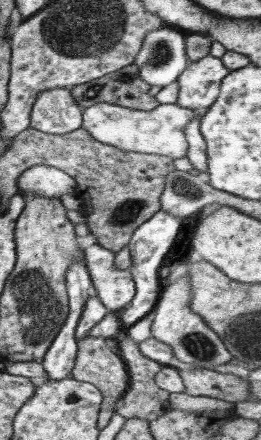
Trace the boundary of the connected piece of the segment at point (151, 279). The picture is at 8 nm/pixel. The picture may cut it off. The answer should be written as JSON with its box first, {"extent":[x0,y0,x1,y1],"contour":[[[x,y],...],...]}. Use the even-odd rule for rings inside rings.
{"extent":[118,209,181,333],"contour":[[[160,209],[150,217],[148,221],[145,221],[143,225],[140,225],[140,227],[134,231],[131,241],[127,246],[131,253],[131,266],[129,267],[129,270],[131,271],[131,276],[135,281],[135,296],[126,308],[118,312],[118,317],[123,325],[123,333],[125,333],[125,329],[134,325],[134,323],[140,321],[140,319],[142,319],[149,311],[152,311],[152,308],[157,304],[157,300],[162,294],[161,288],[164,281],[158,275],[158,269],[162,267],[162,261],[166,259],[166,253],[172,249],[172,245],[174,245],[174,242],[176,241],[180,228],[181,218],[174,217],[173,215],[166,213],[163,209]]]}

